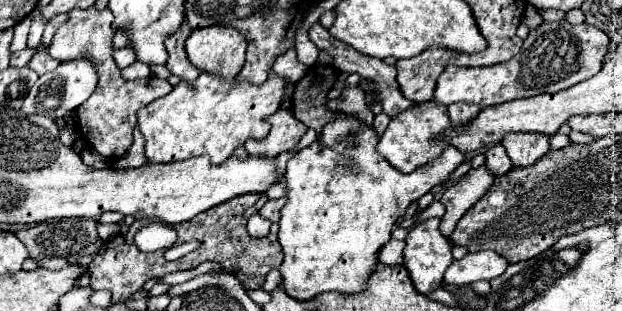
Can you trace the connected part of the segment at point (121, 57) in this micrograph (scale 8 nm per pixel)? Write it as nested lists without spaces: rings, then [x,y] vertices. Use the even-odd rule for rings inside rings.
[[[125,47],[125,49],[115,49],[115,51],[113,51],[113,59],[115,59],[115,63],[117,63],[119,69],[123,69],[123,67],[127,67],[127,65],[131,65],[131,63],[135,61],[133,51],[131,51],[129,47]]]

